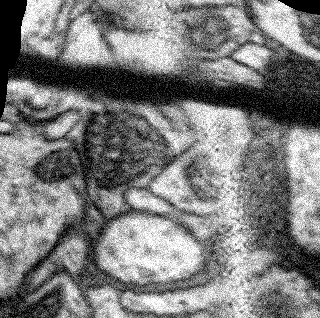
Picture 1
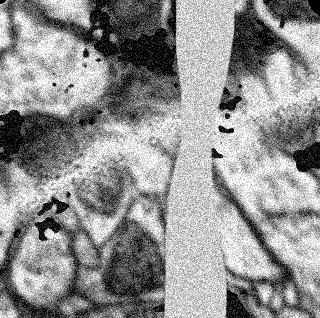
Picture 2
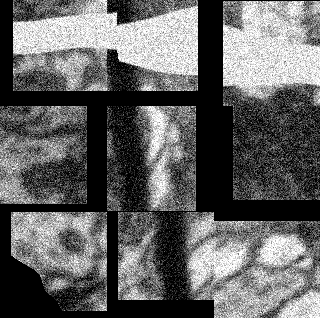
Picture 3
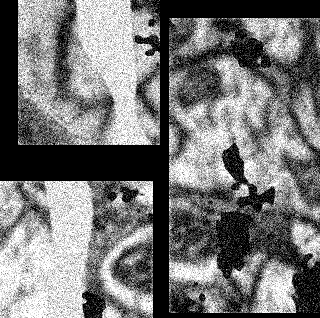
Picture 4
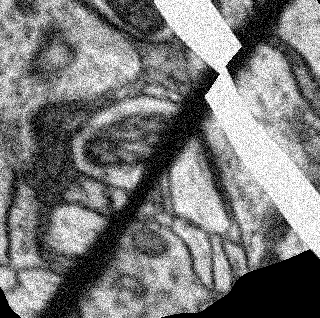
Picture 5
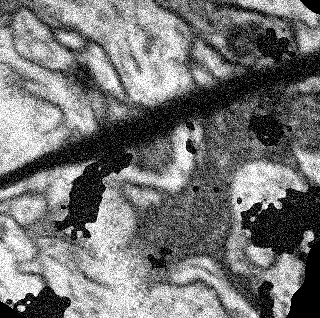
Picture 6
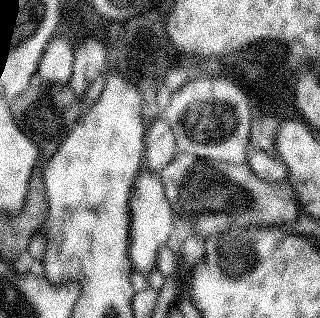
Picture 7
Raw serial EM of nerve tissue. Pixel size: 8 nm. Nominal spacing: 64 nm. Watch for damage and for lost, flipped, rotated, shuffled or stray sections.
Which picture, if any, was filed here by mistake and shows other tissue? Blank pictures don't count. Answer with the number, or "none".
none

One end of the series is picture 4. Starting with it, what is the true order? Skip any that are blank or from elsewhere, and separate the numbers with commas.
4, 5, 7, 2, 1, 6, 3

